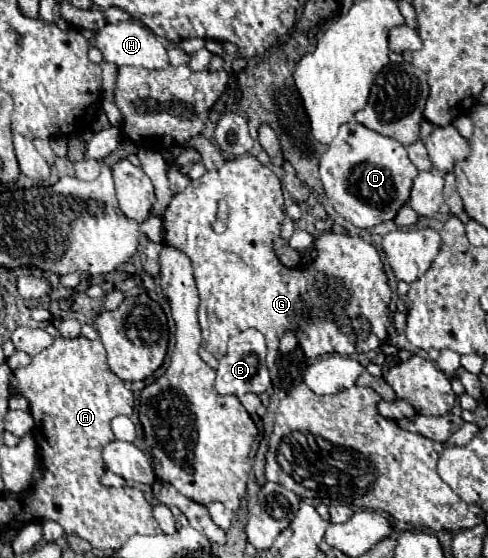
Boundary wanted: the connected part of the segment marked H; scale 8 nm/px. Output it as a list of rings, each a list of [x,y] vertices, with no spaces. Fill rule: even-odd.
[[[138,22],[106,24],[96,34],[96,48],[106,62],[118,66],[142,66],[148,70],[170,66],[162,42]]]

